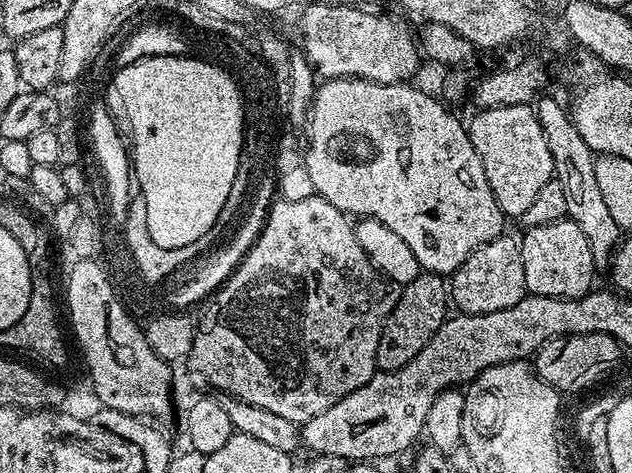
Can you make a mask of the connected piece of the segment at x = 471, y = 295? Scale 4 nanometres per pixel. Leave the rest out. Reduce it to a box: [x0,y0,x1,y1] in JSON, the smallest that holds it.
[450,234,526,315]

